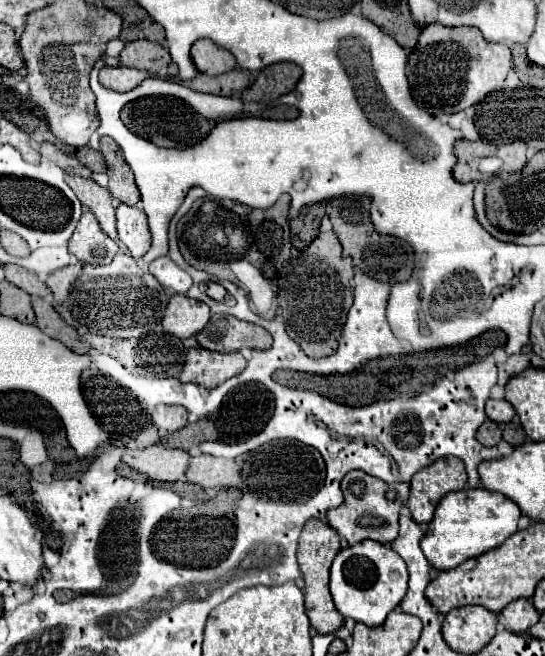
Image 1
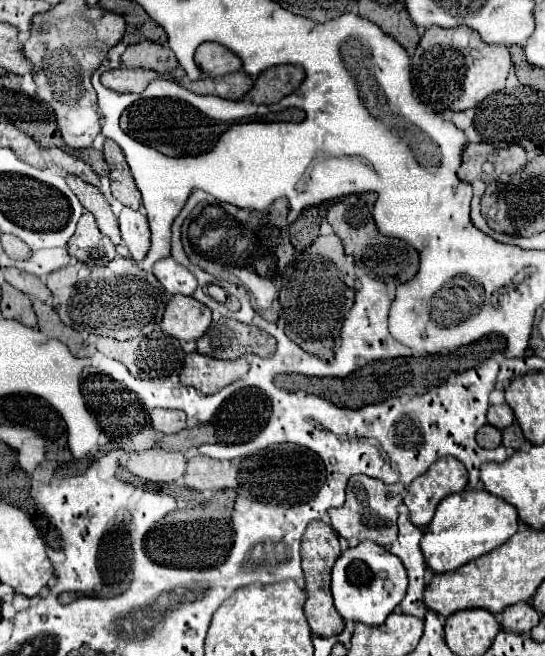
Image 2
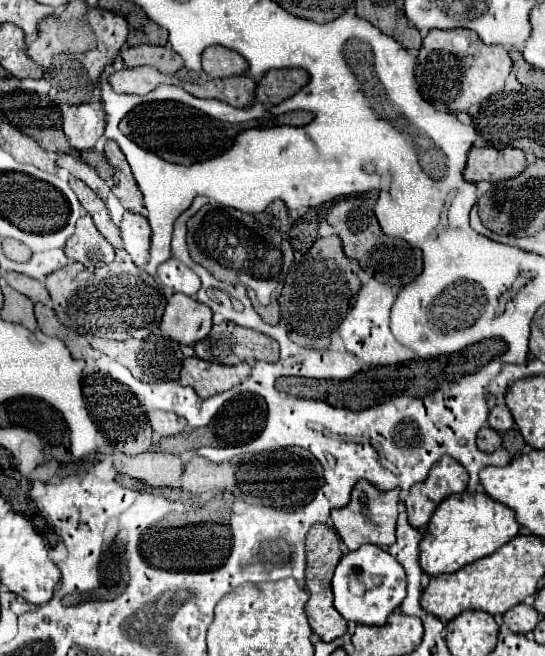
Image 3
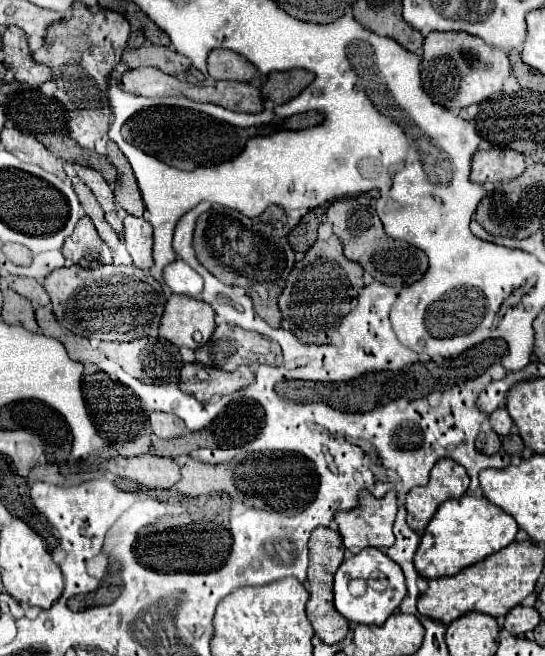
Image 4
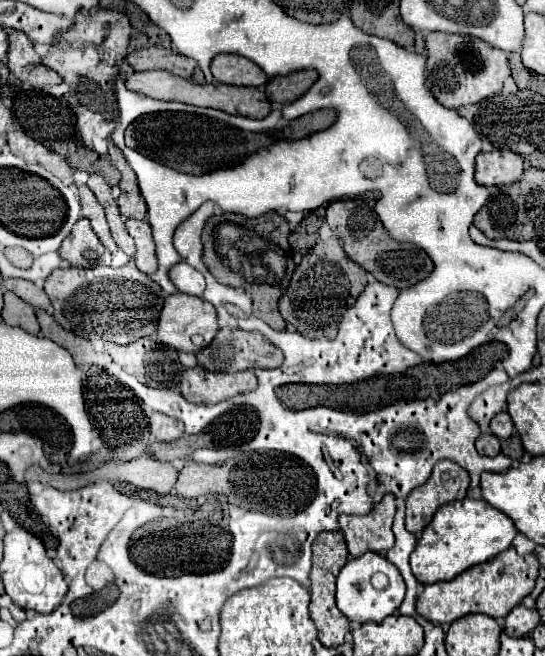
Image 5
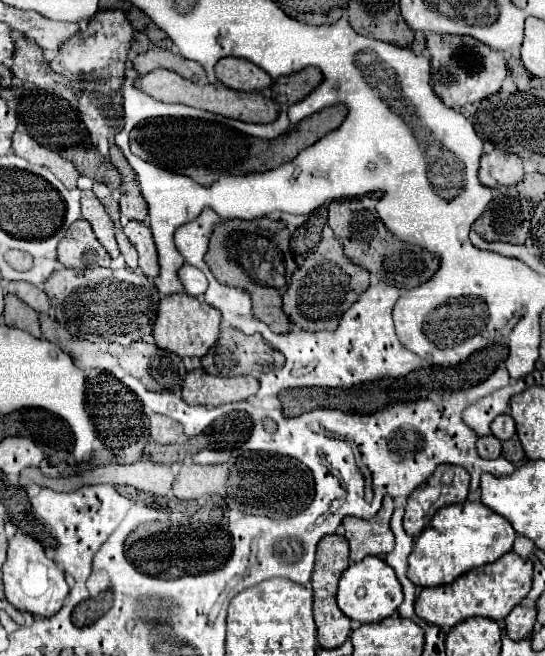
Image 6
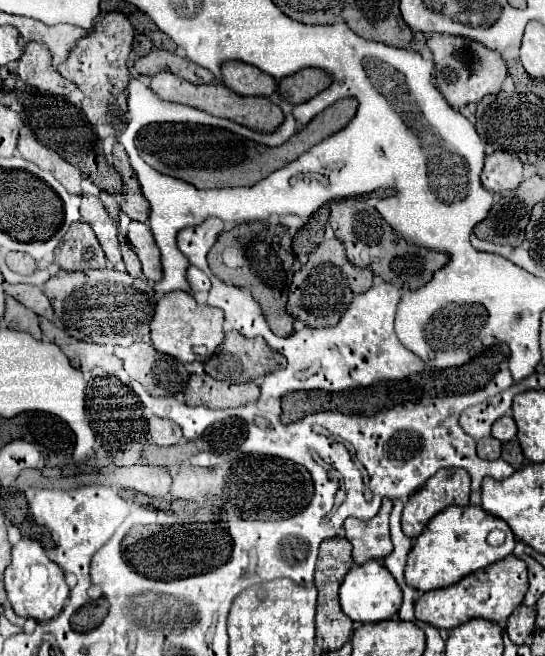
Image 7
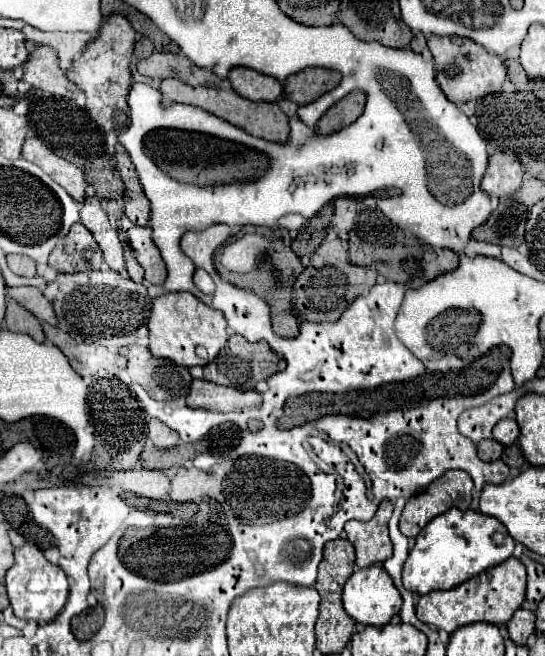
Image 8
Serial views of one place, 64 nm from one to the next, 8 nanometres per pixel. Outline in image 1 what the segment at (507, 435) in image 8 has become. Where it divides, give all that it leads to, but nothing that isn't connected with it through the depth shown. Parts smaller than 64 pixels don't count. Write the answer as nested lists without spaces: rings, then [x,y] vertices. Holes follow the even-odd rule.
[[[488,400],[488,402],[486,402],[486,416],[488,416],[492,422],[508,424],[508,422],[514,418],[514,408],[512,408],[512,404],[506,402],[506,400]]]

